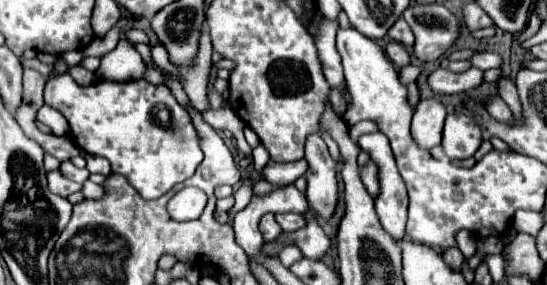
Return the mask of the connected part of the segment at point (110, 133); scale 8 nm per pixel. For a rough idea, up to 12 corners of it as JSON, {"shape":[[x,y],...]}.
{"shape":[[70,74],[44,100],[146,200],[204,158],[164,84]]}

